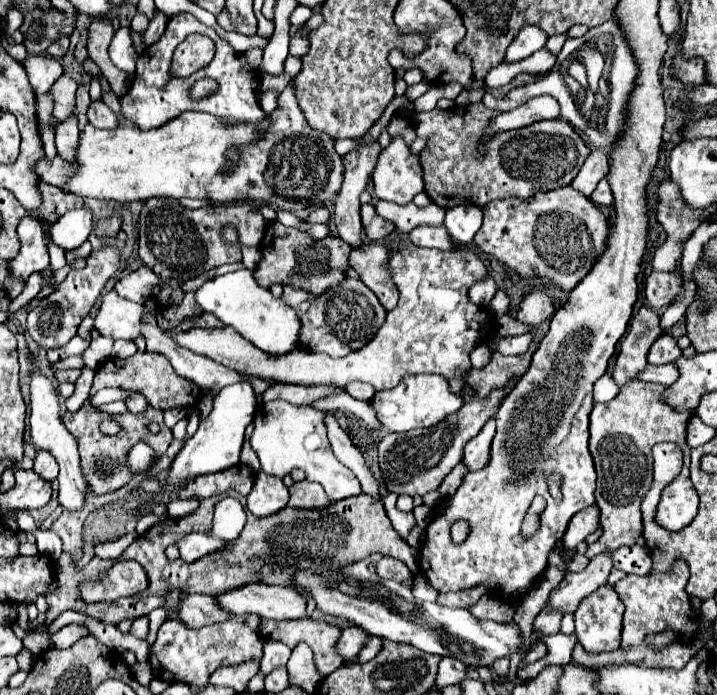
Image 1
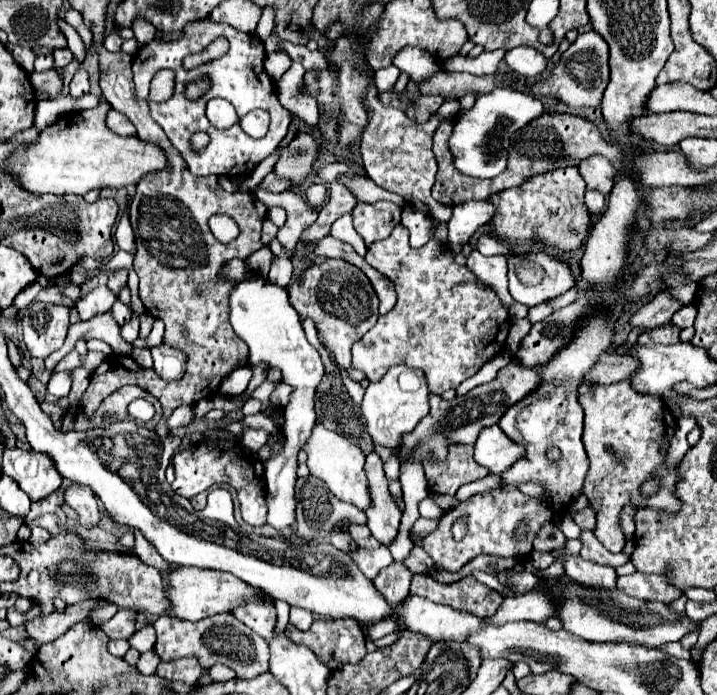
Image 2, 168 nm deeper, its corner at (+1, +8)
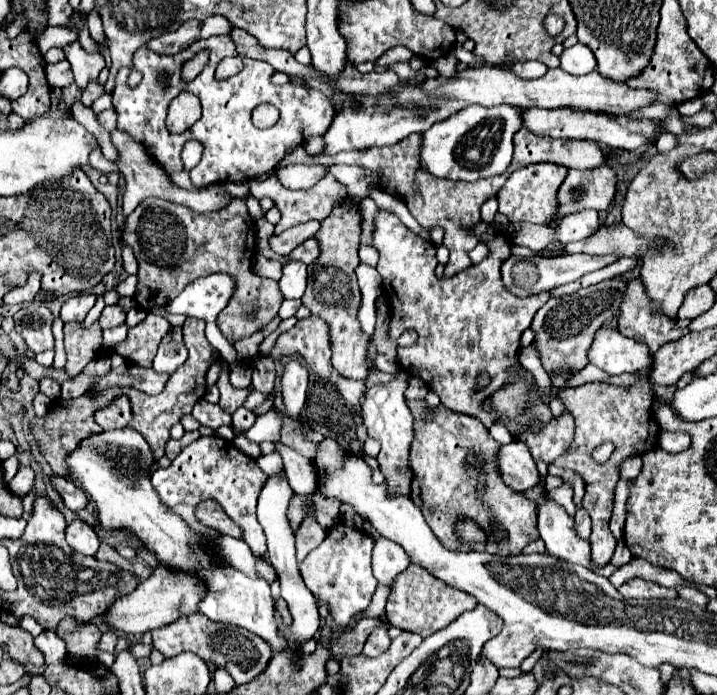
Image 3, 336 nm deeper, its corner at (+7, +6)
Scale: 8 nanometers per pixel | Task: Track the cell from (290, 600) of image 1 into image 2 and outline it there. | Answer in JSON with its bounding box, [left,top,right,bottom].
[164,568,260,622]

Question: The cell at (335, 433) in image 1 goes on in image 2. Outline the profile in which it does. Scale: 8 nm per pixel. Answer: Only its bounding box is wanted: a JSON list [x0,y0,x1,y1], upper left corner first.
[366,450,402,546]

